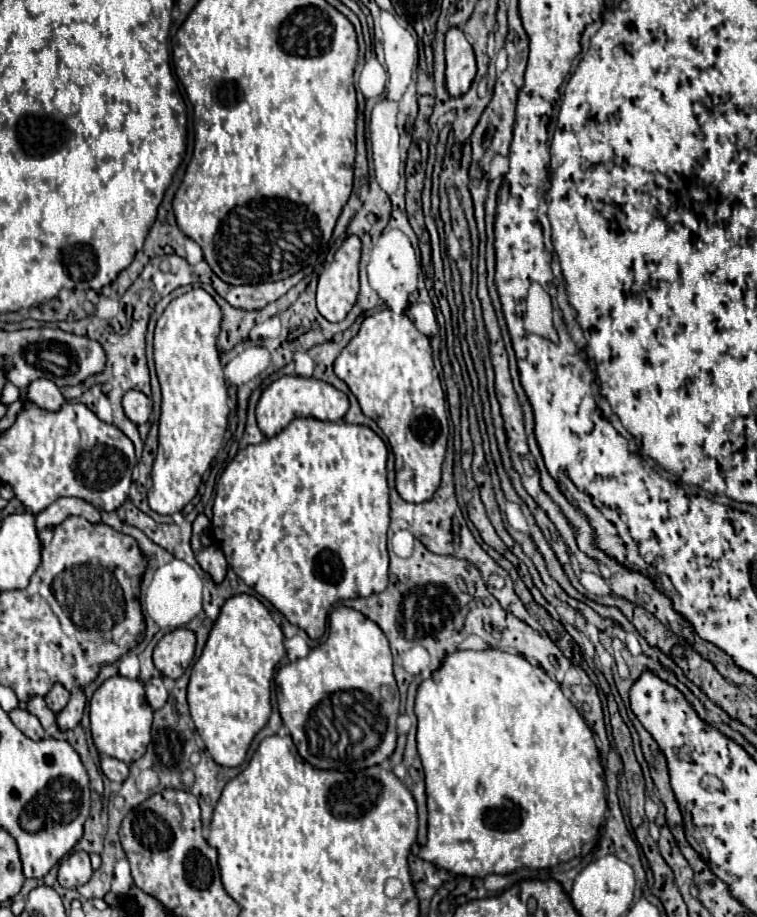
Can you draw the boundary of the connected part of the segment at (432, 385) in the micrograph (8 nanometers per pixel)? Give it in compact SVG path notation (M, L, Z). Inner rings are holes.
M383 309L363 319L359 333L335 359L335 375L347 383L351 393L357 397L363 415L371 417L387 437L395 453L395 485L399 495L409 503L429 501L441 481L441 463L447 449L447 413L445 393L439 375L433 367L429 337L423 335L407 315L391 313Z

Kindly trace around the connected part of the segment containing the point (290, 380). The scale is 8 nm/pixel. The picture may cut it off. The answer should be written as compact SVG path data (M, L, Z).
M283 375L273 381L263 393L255 407L255 417L261 433L265 437L275 437L281 429L285 429L295 417L315 417L321 421L339 421L345 417L349 409L349 399L345 393L337 391L333 385L325 381L315 381L313 377L297 377Z

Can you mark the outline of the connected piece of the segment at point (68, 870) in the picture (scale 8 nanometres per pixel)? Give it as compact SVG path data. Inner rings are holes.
M77 851L67 855L59 865L59 885L65 889L77 889L85 885L93 875L89 855L85 851Z

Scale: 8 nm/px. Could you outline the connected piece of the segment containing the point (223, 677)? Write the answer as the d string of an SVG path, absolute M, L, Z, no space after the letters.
M235 595L225 601L207 645L193 665L187 701L205 749L223 767L243 763L253 737L271 715L271 679L285 655L283 631L267 607L253 595Z

